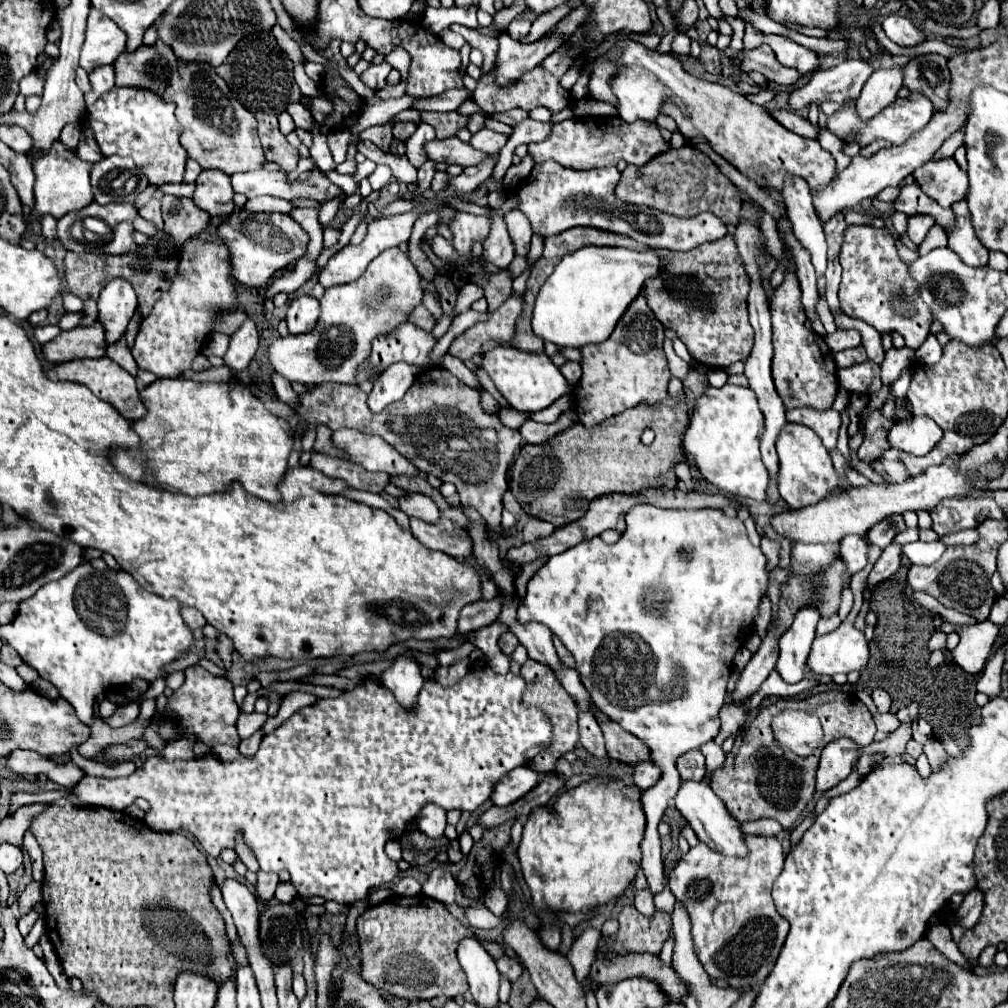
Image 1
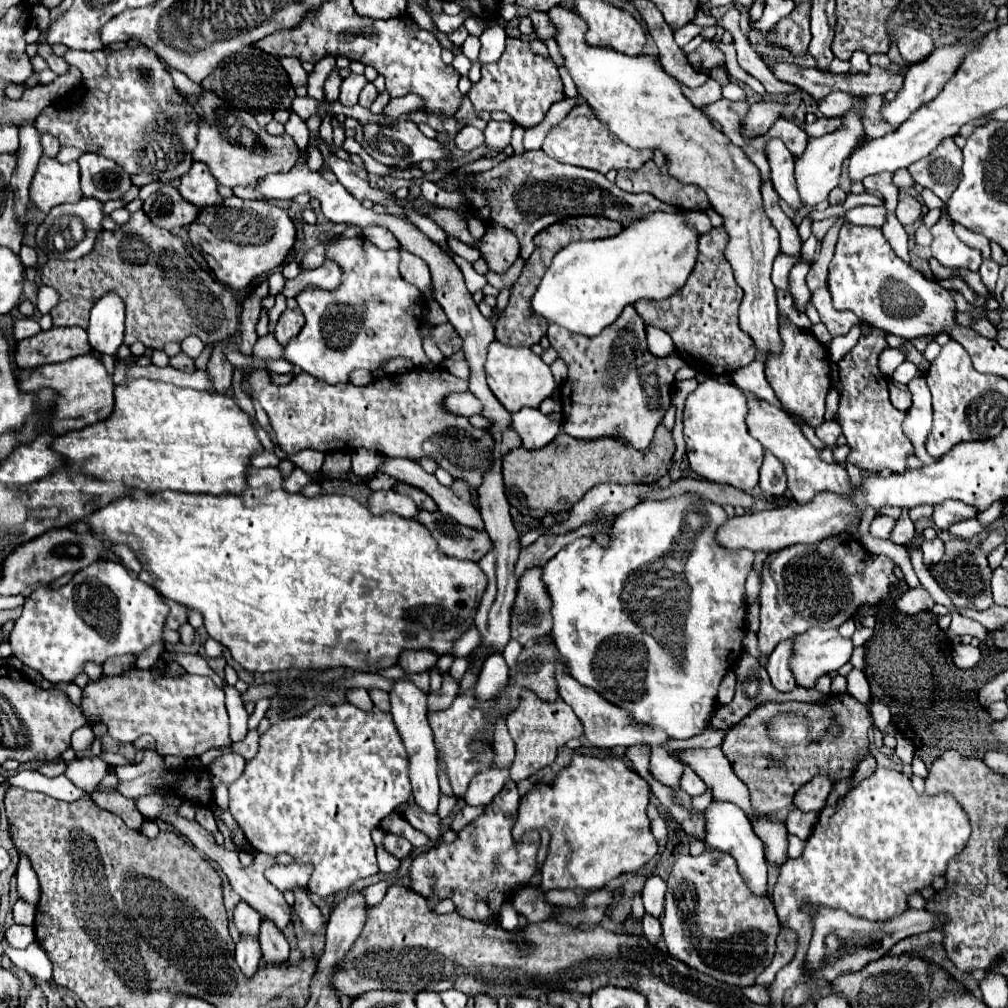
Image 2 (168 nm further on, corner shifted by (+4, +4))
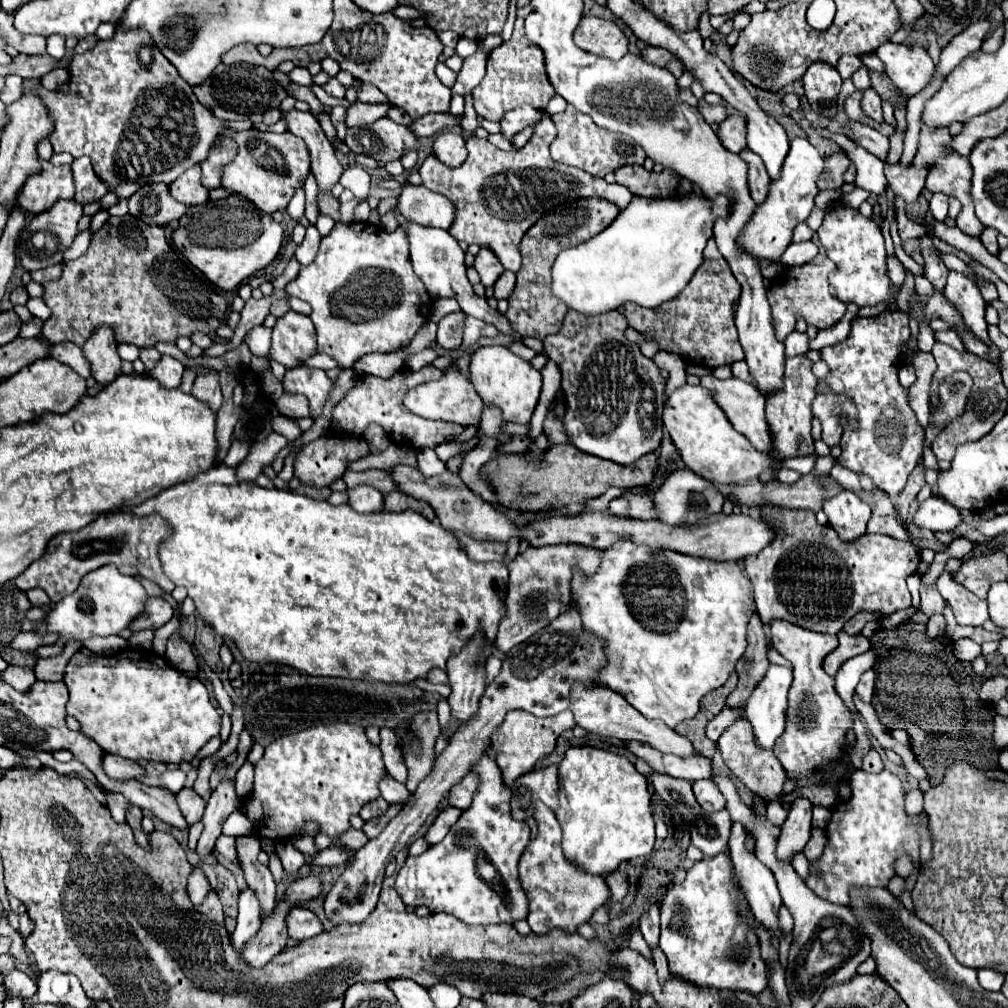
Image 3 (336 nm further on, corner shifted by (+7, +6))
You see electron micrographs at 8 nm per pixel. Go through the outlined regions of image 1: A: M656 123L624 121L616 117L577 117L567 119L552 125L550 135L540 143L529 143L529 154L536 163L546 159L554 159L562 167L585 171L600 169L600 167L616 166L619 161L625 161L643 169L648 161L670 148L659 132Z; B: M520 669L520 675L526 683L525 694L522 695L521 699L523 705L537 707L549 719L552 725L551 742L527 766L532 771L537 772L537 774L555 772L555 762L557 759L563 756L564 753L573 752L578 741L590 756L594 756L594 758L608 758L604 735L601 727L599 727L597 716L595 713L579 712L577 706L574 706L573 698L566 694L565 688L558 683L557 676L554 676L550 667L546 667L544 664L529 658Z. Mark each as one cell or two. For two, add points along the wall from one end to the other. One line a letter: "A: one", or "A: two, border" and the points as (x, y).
A: one
B: two, border (580, 712), (577, 715), (579, 740)

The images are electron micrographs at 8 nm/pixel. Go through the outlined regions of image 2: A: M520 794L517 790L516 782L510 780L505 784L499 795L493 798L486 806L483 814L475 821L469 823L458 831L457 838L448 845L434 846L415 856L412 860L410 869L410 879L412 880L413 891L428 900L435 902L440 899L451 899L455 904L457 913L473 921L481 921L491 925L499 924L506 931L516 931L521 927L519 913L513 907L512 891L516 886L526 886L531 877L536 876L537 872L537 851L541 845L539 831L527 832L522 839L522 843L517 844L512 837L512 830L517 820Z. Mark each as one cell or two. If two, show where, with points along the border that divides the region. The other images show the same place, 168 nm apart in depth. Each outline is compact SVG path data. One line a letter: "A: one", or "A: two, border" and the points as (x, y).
A: two, border (510, 900), (507, 899), (499, 908), (499, 914), (496, 919), (498, 923)

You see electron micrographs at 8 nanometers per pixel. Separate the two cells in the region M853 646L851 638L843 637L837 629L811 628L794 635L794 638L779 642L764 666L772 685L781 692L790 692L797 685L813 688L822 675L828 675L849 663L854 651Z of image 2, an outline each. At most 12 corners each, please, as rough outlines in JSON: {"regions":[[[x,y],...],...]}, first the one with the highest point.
{"regions":[[[837,629],[794,635],[790,666],[797,685],[849,663],[851,638]],[[794,638],[779,642],[765,668],[781,692],[797,686],[790,666]]]}

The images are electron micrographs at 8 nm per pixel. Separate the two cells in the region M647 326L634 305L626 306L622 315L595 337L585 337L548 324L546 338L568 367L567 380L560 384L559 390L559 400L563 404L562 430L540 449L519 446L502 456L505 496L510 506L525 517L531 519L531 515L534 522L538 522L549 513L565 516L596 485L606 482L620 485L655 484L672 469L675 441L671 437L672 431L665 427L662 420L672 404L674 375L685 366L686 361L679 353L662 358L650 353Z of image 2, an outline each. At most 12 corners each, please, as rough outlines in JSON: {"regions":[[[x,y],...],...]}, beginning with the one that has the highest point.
{"regions":[[[634,305],[595,337],[548,324],[562,430],[649,447],[679,353]],[[659,422],[639,451],[561,430],[502,456],[505,496],[534,522],[599,484],[655,484],[676,447]]]}

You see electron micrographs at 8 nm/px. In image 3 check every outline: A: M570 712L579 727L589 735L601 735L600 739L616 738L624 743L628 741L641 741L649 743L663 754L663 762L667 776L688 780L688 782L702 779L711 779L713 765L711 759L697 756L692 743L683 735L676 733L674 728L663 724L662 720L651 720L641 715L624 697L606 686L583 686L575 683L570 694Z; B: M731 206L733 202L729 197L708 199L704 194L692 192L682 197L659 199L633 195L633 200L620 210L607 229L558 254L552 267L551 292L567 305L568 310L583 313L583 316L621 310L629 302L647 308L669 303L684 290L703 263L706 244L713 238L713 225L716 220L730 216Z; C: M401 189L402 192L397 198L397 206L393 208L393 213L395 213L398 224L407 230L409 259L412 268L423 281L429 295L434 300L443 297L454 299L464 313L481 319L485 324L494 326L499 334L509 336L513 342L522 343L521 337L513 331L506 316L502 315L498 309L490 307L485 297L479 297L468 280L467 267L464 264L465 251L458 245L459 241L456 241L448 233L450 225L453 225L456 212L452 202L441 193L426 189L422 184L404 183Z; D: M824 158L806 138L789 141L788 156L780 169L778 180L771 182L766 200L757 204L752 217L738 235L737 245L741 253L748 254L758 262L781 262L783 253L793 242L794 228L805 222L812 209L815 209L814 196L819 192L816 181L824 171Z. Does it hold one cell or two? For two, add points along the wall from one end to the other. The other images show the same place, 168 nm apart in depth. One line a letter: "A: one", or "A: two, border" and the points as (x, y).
A: two, border (663, 754), (672, 753), (680, 757), (696, 756)
B: one
C: two, border (395, 207), (410, 221), (447, 230)
D: one

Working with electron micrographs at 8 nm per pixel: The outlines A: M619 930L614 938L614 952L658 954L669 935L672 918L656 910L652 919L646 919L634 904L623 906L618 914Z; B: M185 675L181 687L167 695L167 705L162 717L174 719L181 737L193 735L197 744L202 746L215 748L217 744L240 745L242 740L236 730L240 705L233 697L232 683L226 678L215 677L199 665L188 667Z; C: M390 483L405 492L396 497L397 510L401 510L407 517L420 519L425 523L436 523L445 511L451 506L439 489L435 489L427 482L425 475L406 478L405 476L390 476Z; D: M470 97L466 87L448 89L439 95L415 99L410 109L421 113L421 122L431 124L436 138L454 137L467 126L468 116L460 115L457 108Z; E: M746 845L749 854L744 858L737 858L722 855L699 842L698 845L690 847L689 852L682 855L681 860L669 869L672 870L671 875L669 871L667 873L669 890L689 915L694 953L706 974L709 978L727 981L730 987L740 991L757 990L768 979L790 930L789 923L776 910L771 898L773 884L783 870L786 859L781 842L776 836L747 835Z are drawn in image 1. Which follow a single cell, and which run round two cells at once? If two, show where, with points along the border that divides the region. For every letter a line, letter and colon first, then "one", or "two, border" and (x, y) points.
A: one
B: one
C: two, border (405, 493), (407, 491), (421, 492), (428, 496), (440, 510)
D: two, border (456, 112), (424, 111), (421, 113)
E: one

